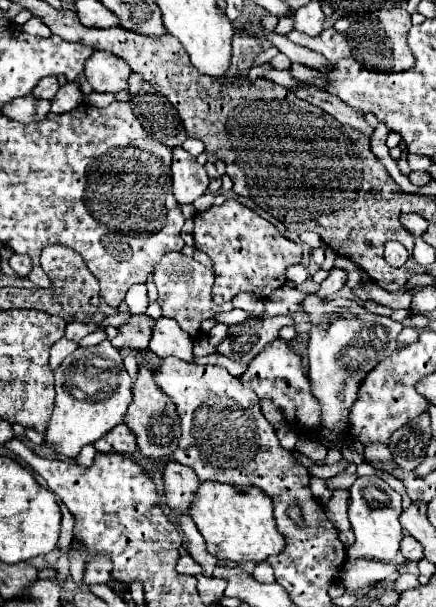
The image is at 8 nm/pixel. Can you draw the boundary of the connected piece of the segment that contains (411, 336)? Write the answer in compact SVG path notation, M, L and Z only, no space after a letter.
M404 328L398 336L397 349L404 347L408 344L416 342L418 340L419 333L413 328Z

